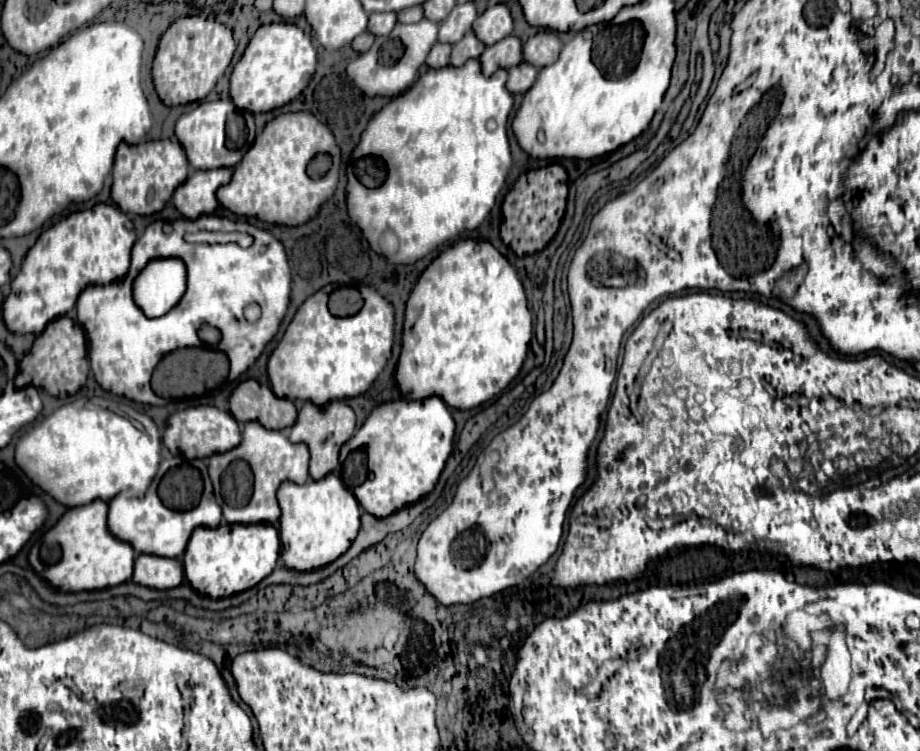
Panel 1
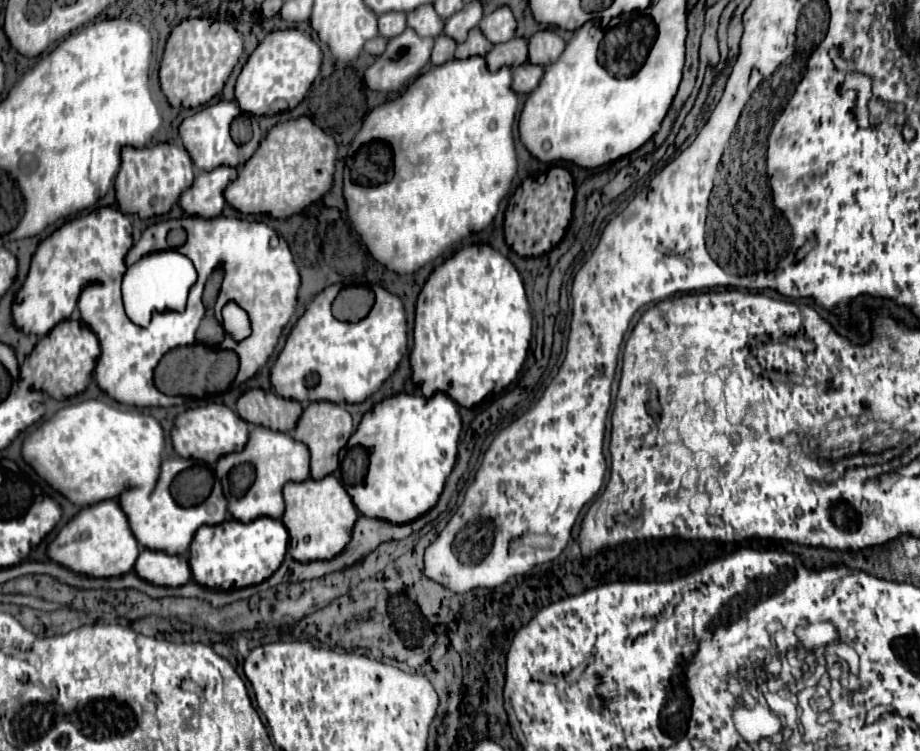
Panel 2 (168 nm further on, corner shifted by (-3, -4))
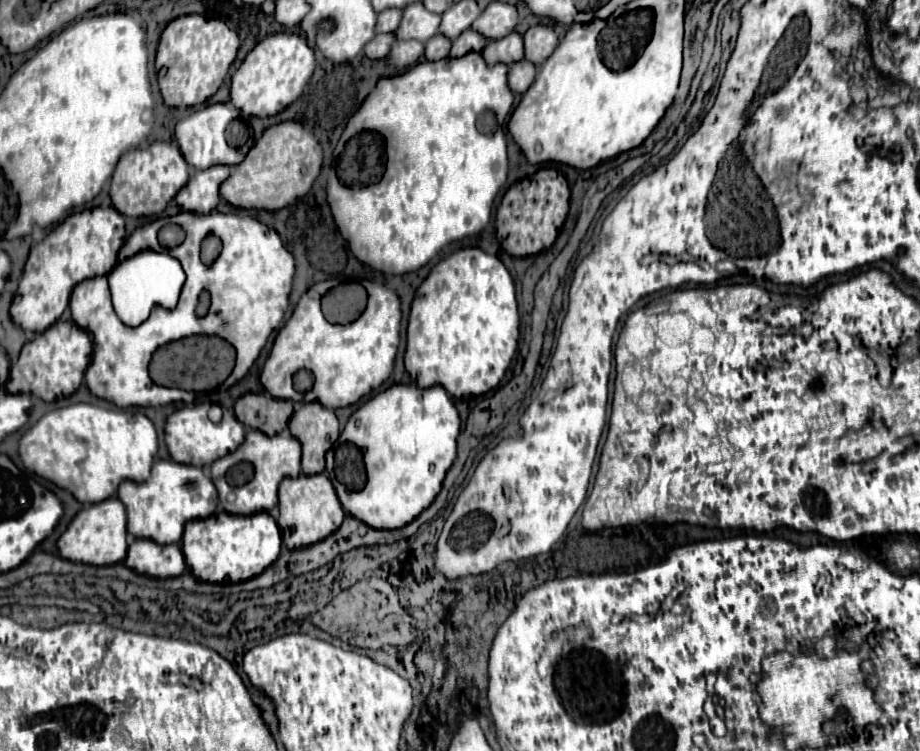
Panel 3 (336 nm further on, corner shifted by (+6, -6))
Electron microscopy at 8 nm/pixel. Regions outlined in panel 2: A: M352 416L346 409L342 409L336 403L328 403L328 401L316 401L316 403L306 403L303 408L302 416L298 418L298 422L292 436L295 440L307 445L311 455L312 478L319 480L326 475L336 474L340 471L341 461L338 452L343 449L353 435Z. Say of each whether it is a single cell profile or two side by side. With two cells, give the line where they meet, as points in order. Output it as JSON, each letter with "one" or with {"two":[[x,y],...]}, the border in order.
{"A":"one"}

